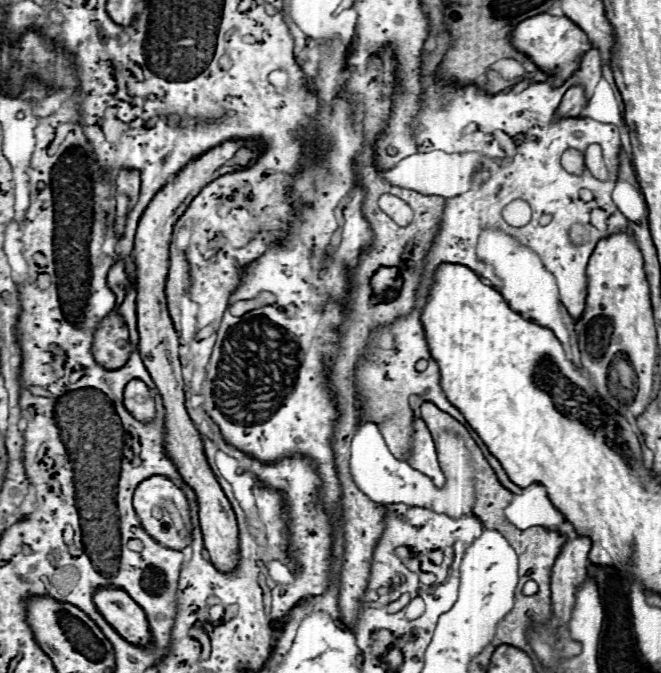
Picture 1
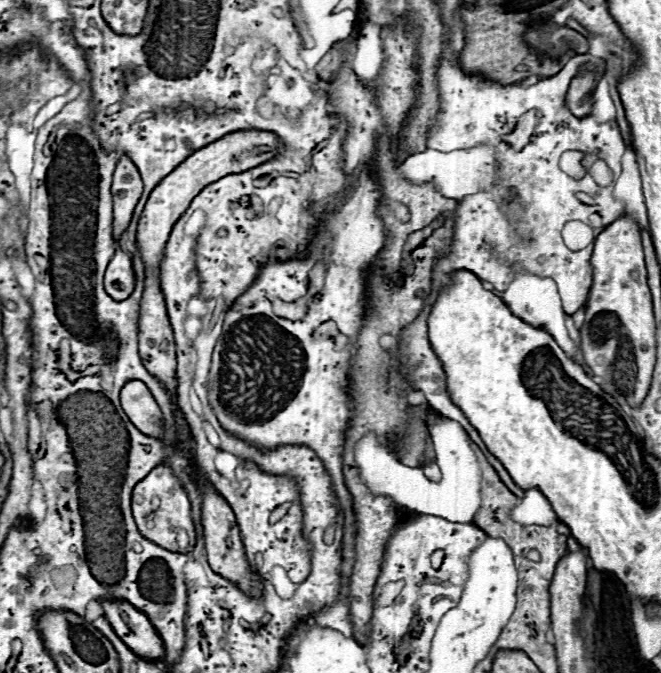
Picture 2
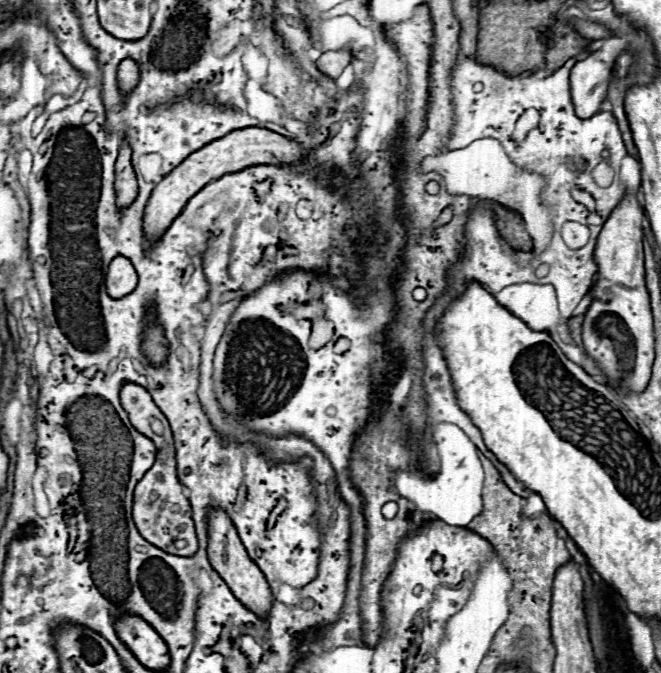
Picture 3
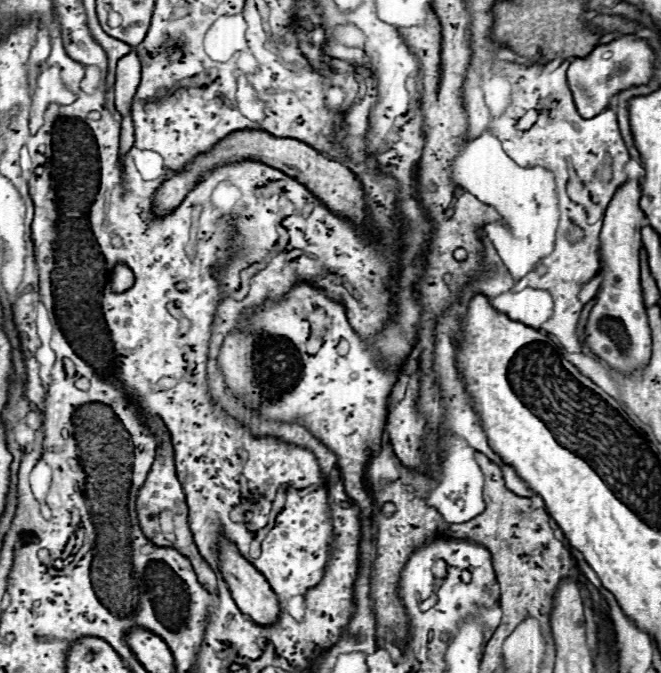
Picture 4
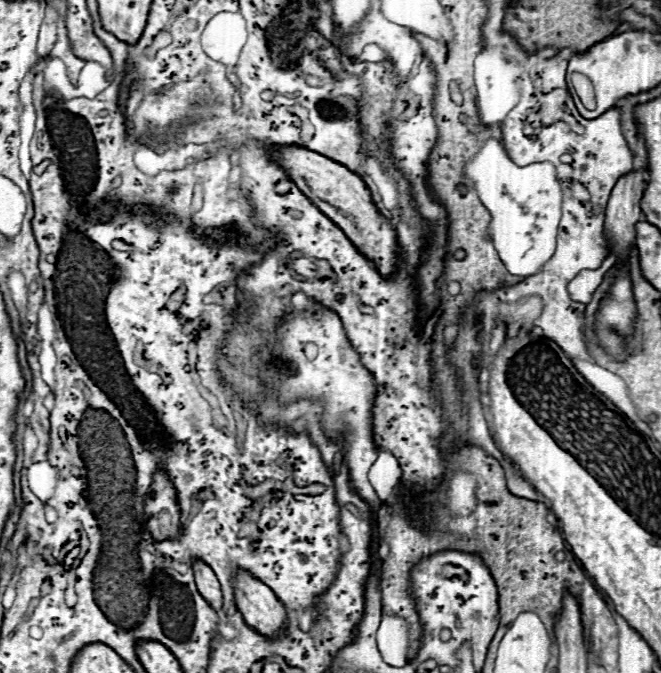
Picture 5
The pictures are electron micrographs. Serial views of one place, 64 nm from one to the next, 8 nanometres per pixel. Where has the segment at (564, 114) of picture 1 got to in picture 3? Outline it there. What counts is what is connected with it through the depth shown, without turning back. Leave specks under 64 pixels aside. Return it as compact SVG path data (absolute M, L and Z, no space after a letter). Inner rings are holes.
M590 54L574 64L570 72L570 96L578 118L590 118L598 112L610 84L610 68Z

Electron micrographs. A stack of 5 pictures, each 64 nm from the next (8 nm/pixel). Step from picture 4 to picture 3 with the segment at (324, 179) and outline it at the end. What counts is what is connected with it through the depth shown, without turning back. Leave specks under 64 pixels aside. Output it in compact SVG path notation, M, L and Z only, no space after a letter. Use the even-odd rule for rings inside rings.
M242 128L242 130L234 130L210 144L206 144L204 148L196 150L194 154L190 154L180 166L176 166L170 174L166 174L162 178L162 182L156 184L156 188L152 190L152 196L148 200L146 212L144 212L144 224L142 230L148 238L148 242L158 242L158 238L162 238L162 234L168 230L170 222L184 210L186 202L200 192L208 182L230 174L230 172L240 172L248 166L258 166L258 164L294 164L304 156L304 148L280 134L274 134L272 130L266 128Z

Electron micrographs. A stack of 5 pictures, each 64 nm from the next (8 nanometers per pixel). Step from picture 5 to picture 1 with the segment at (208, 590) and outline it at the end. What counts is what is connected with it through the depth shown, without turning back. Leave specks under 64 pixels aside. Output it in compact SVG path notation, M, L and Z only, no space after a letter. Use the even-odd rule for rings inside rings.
M152 476L152 478L144 480L144 482L136 488L136 492L134 492L134 508L136 508L136 514L138 514L138 518L140 518L142 526L144 526L144 530L146 530L150 536L154 536L158 542L162 542L162 544L166 544L166 546L170 546L170 548L174 548L174 550L182 550L184 546L188 546L188 544L192 542L190 534L182 536L182 528L180 528L180 524L178 524L178 522L182 522L184 528L190 532L190 524L188 524L188 512L190 512L190 510L188 510L188 502L186 502L186 498L184 498L184 492L182 492L170 478L166 478L166 476ZM166 500L172 500L172 502L176 504L180 520L176 520L176 518L166 510Z

